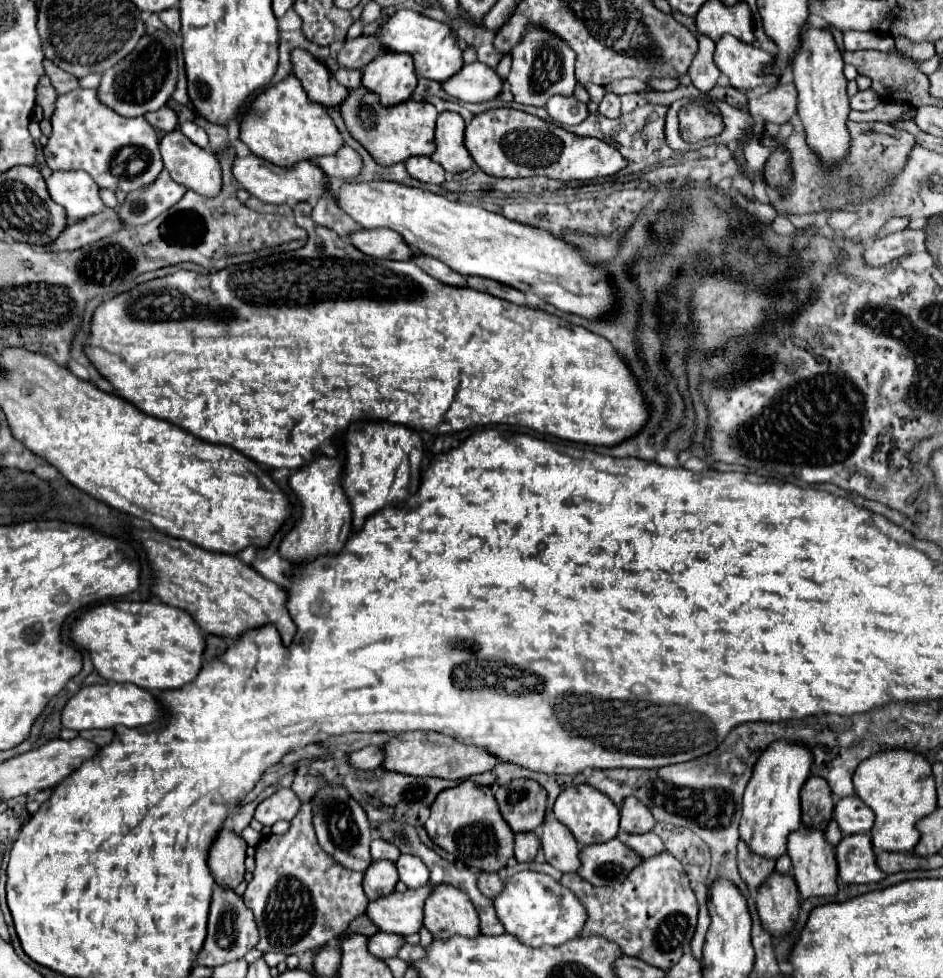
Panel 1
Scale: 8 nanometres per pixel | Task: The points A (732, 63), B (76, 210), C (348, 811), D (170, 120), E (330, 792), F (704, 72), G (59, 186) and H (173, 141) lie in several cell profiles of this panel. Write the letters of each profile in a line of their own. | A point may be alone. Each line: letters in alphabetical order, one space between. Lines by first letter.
A
B G
C E
D
F
H

